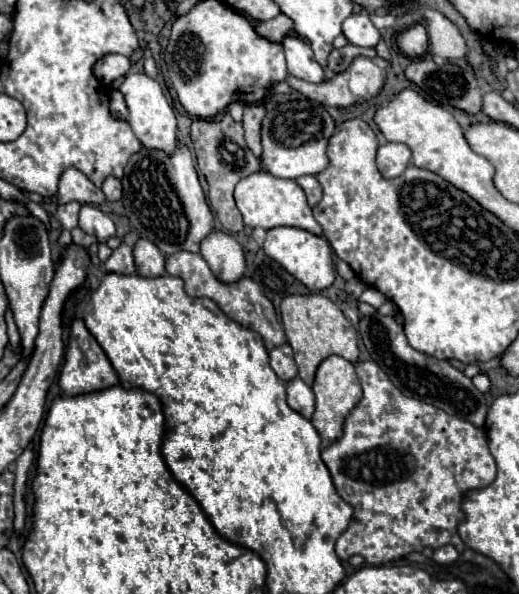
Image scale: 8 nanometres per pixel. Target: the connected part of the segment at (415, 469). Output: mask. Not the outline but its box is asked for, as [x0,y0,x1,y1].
[322,360,496,566]

